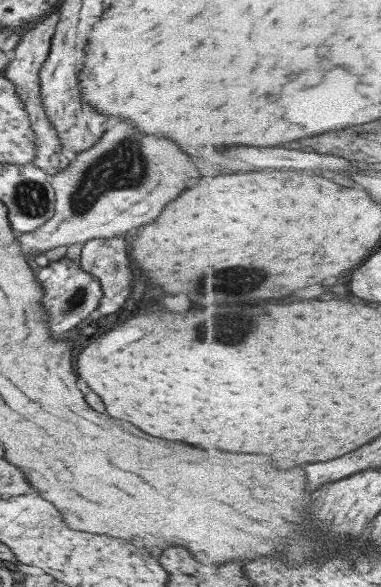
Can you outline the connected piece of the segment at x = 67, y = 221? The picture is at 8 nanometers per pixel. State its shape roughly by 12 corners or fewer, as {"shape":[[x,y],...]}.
{"shape":[[117,122],[49,177],[45,252],[149,224],[199,176],[171,140]]}

